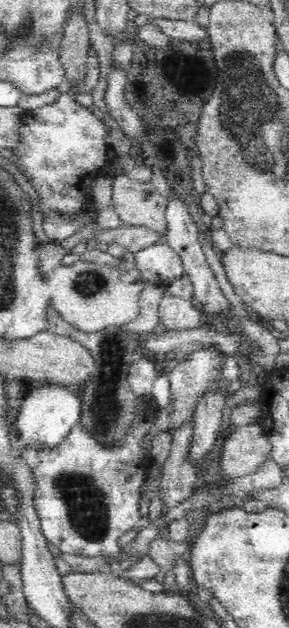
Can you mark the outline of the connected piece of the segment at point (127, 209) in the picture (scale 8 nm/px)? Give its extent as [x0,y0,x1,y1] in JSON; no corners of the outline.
[112,174,168,232]

